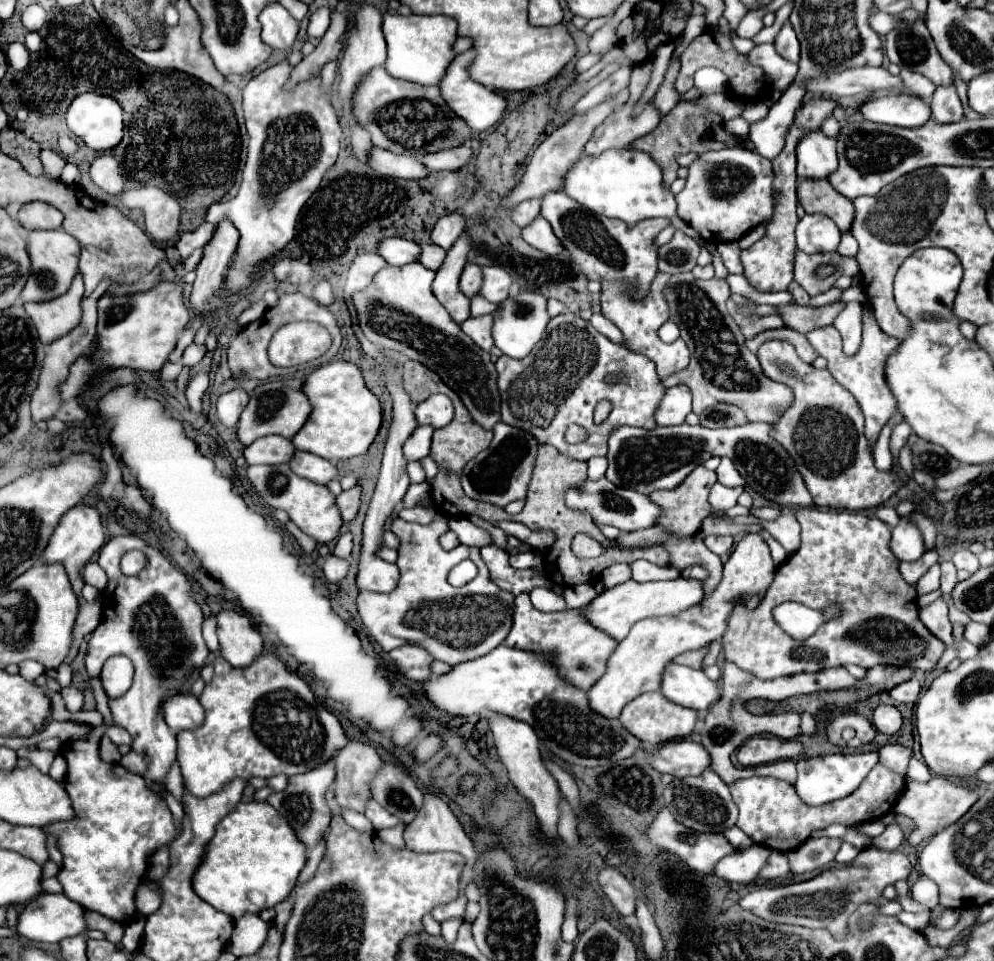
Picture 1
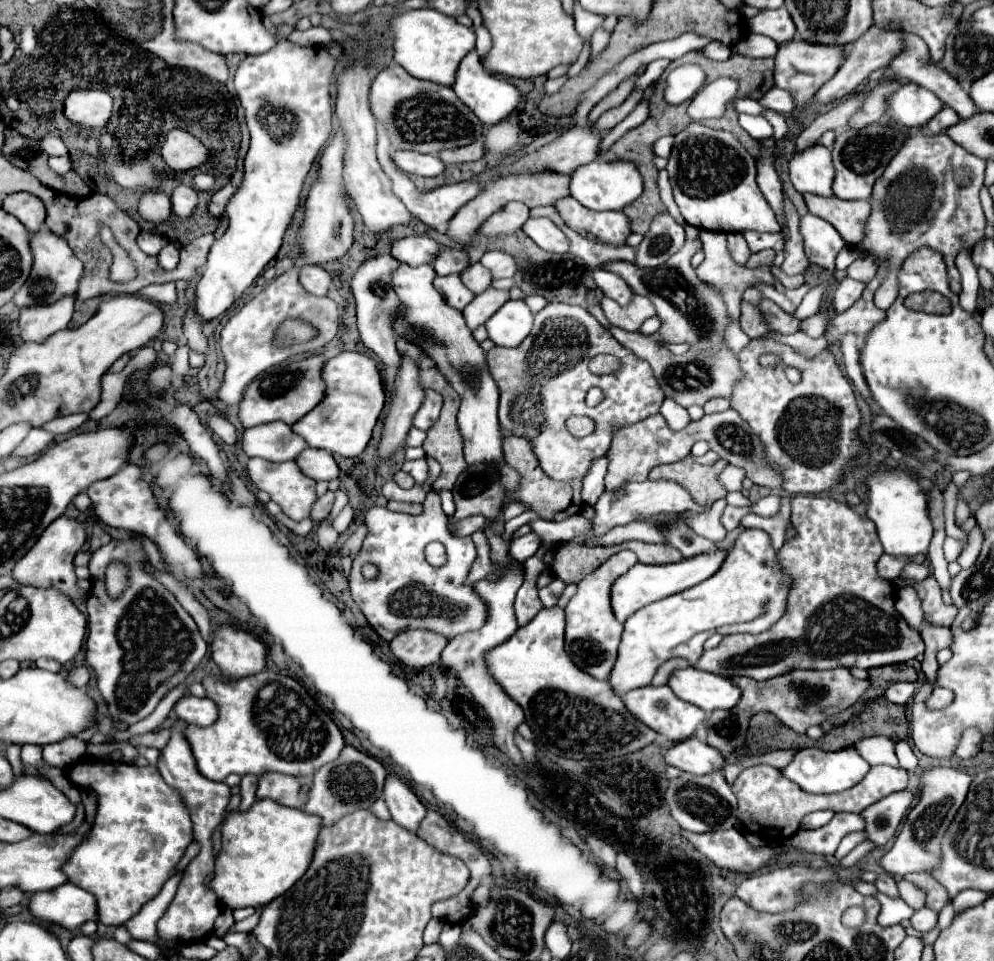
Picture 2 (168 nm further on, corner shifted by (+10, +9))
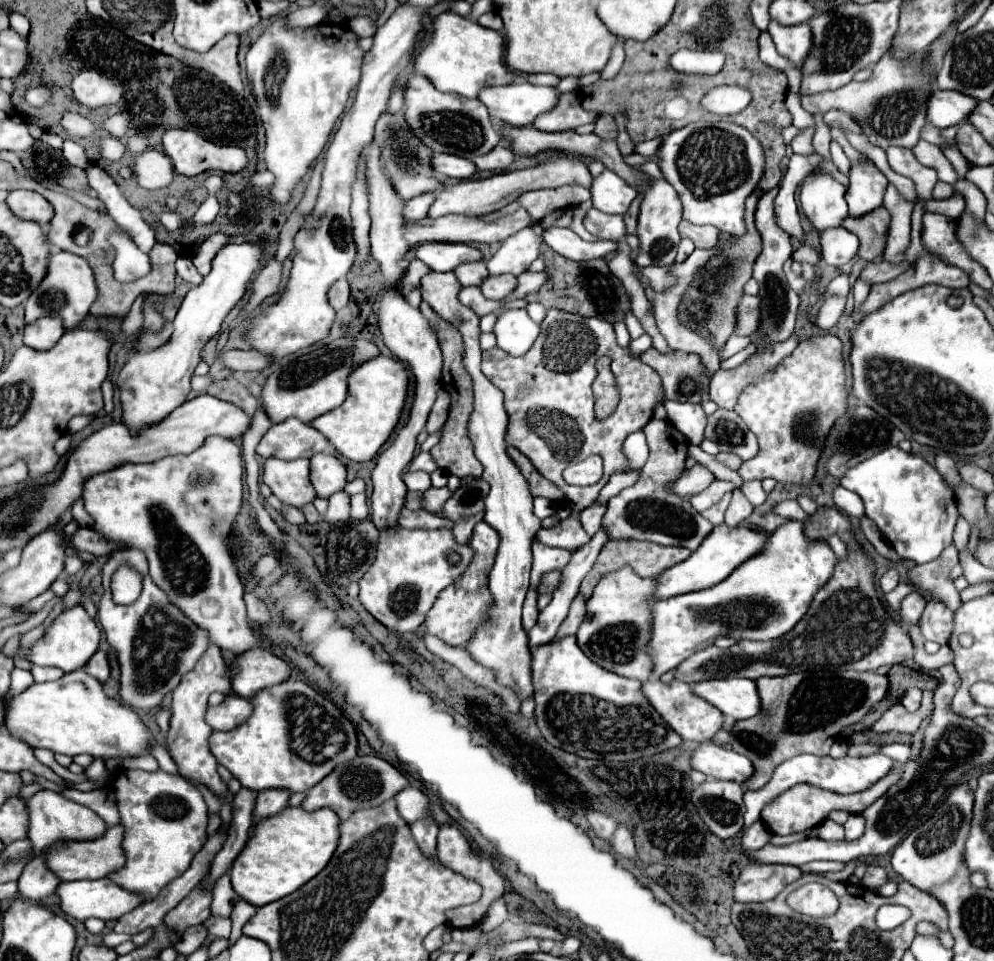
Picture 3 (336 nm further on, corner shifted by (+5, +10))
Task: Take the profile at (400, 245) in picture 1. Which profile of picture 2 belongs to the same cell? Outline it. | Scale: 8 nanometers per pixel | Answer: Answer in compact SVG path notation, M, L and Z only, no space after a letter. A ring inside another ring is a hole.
M405 236L391 244L391 256L409 266L419 266L429 264L431 258L441 252L441 248L441 244L427 236Z

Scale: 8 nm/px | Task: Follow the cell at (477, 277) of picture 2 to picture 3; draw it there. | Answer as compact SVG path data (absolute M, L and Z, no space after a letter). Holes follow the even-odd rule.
M514 275L488 277L488 279L482 283L480 289L482 289L482 293L484 293L488 299L502 301L502 299L506 299L510 293L514 293L514 289L516 289L516 277L514 277Z

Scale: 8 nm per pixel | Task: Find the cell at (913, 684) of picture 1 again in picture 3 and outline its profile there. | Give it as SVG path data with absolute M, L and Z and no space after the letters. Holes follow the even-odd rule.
M910 689L910 691L902 697L900 703L902 703L910 713L914 713L914 711L918 711L920 701L922 701L922 691L920 691L920 689Z

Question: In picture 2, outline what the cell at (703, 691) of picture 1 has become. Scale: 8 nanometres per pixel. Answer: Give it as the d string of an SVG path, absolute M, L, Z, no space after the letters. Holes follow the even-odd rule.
M693 666L675 670L669 678L669 688L685 702L713 712L717 708L733 708L739 702L741 690L731 684L729 678L693 670Z

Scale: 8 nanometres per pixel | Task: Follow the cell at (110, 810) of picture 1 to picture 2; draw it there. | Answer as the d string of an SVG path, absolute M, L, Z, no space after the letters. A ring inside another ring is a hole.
M91 760L91 766L87 766L87 762L77 762L75 766L71 766L67 770L67 778L75 786L95 792L97 816L93 828L87 832L81 846L73 848L73 854L69 854L69 858L65 860L63 870L69 882L81 886L83 890L95 896L99 922L107 926L121 926L125 920L137 914L145 902L155 898L165 880L173 876L175 864L183 856L185 848L193 842L189 812L183 806L179 794L173 788L169 788L161 778L159 770L151 766L139 768L135 764L125 764L125 762Z

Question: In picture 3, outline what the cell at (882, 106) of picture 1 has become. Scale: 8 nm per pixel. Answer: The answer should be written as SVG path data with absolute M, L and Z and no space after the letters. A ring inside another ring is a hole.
M936 89L928 101L928 121L940 129L954 127L966 123L976 107L978 107L978 99L970 95Z

